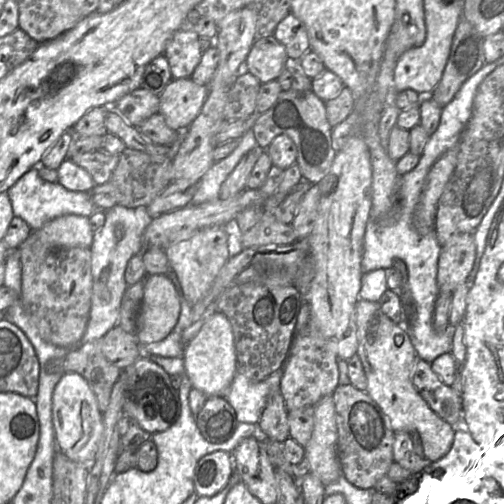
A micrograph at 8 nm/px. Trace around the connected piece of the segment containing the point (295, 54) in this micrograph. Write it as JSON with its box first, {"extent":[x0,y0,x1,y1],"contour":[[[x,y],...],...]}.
{"extent":[273,13,310,61],"contour":[[[292,13],[277,25],[273,35],[284,45],[289,60],[299,61],[310,50],[306,27]]]}

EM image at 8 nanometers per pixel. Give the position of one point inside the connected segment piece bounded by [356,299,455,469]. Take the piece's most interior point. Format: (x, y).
(387, 354)

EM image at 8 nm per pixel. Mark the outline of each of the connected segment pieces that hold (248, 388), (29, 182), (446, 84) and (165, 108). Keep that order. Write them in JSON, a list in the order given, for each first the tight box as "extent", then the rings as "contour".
[{"extent":[225,369,283,425],"contour":[[[279,369],[260,382],[250,381],[243,374],[236,373],[225,398],[235,410],[239,423],[258,425],[269,393],[280,391],[283,371]]]},{"extent":[7,168,98,231],"contour":[[[37,168],[27,171],[7,193],[14,216],[22,218],[34,231],[50,220],[63,215],[75,214],[89,218],[98,210],[89,192],[70,191],[59,183],[48,182],[39,176]]]},{"extent":[428,16,485,108],"contour":[[[461,16],[442,78],[428,96],[441,108],[449,104],[463,83],[480,70],[485,62],[484,37]]]},{"extent":[159,77,209,132],"contour":[[[191,77],[172,79],[161,93],[159,112],[173,130],[184,132],[196,119],[209,93],[209,87],[195,83]]]}]

